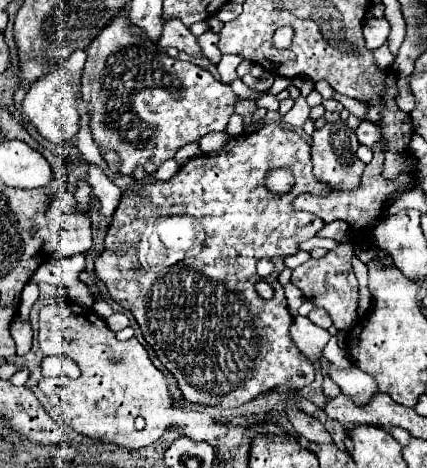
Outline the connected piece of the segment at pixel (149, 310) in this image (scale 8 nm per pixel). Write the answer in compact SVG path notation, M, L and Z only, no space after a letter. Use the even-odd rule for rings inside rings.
M265 124L255 132L229 138L217 152L189 160L171 180L159 182L147 176L141 182L145 184L141 194L123 192L113 214L113 224L105 236L105 250L95 260L95 274L107 286L109 296L135 316L143 338L155 350L161 364L175 376L183 398L205 406L235 408L267 390L283 386L299 390L311 384L315 366L301 356L289 338L293 316L287 310L287 298L277 280L279 270L267 278L255 272L259 258L273 260L295 254L301 242L325 226L319 216L307 212L295 214L291 206L293 198L301 192L315 196L327 196L331 192L329 186L321 186L321 182L313 178L309 144L289 128ZM275 168L285 168L295 176L295 184L287 194L275 194L265 186L265 178ZM257 280L271 282L275 290L271 300L263 300L255 294L253 286Z

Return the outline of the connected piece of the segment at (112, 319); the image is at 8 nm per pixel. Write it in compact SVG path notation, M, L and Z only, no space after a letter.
M113 314L113 316L109 316L105 322L107 322L107 326L109 326L113 332L119 332L119 330L123 330L125 326L129 326L129 318L127 318L125 314Z

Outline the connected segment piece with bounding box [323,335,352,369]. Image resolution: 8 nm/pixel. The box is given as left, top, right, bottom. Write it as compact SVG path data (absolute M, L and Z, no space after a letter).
M337 335L331 337L327 346L323 349L323 356L341 369L352 365L348 351L338 346Z

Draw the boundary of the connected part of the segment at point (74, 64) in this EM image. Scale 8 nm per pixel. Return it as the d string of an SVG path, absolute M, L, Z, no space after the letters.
M75 50L75 52L69 56L69 70L71 70L71 74L77 74L77 70L83 70L85 60L87 60L85 50Z

